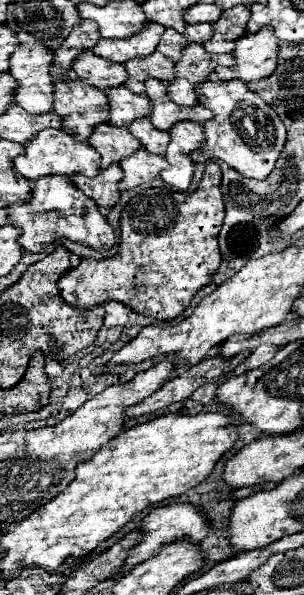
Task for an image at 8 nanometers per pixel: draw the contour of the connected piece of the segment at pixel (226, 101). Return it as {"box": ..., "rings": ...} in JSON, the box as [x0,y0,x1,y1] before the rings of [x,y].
{"box":[193,80,285,180],"rings":[[[205,80],[197,84],[197,100],[201,106],[213,112],[213,118],[203,124],[205,132],[205,148],[193,152],[193,162],[207,162],[207,160],[223,160],[239,174],[247,178],[263,180],[275,166],[275,160],[285,144],[285,126],[279,120],[279,114],[261,100],[255,92],[247,88],[241,80],[229,82],[211,82]]]}

